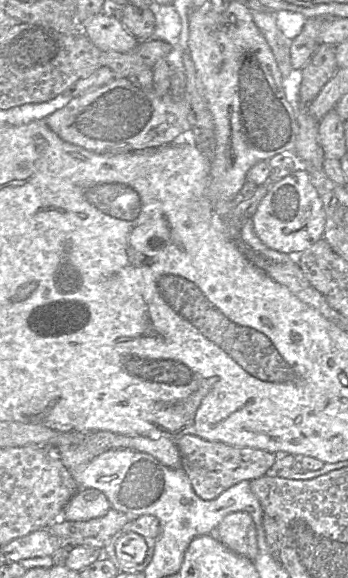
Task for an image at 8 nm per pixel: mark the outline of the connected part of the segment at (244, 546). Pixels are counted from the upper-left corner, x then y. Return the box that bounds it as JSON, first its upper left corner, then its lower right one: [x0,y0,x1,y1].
[217,512,258,560]

